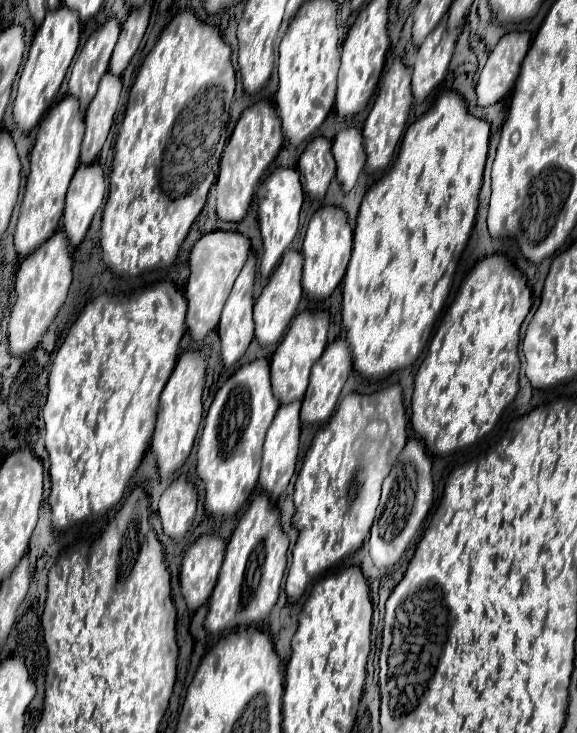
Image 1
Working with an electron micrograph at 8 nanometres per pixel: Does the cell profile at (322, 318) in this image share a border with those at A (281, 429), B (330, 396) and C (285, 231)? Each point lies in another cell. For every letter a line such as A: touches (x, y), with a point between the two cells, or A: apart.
A: touches (290, 402)
B: touches (310, 371)
C: apart

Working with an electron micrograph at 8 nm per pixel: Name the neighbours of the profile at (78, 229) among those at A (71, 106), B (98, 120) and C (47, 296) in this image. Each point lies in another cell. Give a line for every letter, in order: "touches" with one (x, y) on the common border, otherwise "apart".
A: touches (66, 193)
B: touches (88, 164)
C: touches (66, 238)

